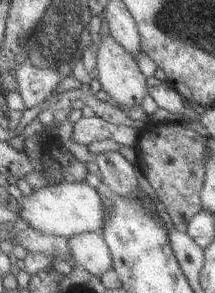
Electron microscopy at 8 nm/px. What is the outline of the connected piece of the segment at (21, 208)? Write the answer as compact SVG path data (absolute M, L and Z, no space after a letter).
M84 181L50 183L38 190L32 190L26 196L22 195L21 201L18 202L17 215L38 232L61 237L82 232L99 232L106 218L100 194Z

